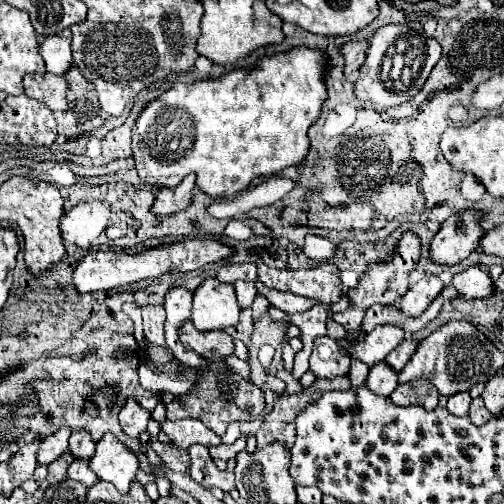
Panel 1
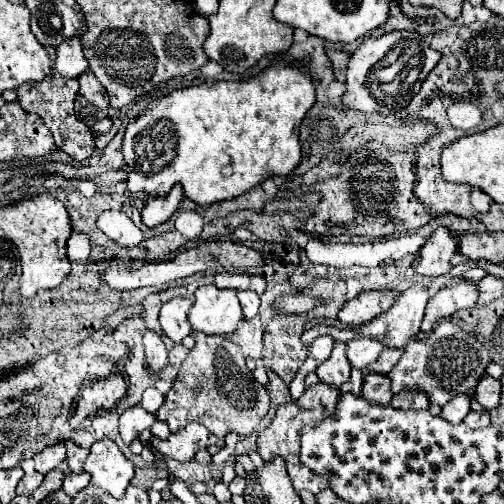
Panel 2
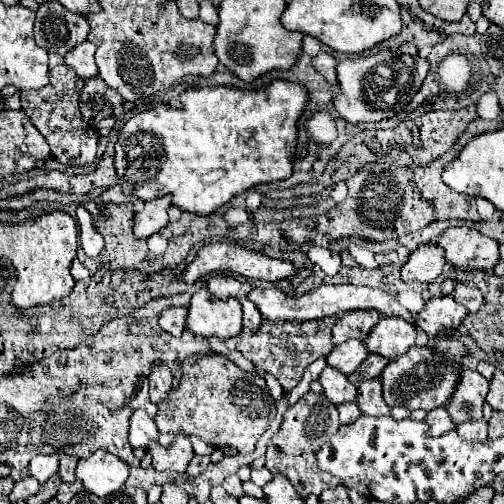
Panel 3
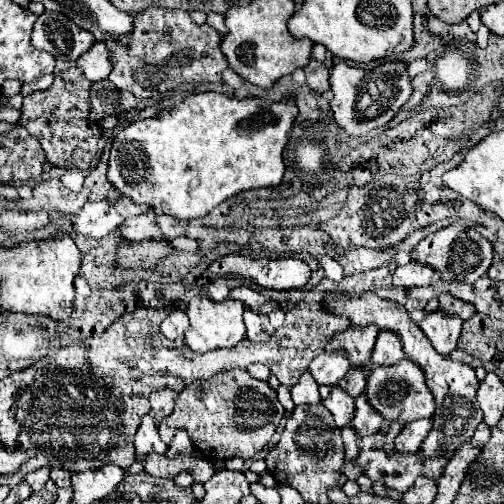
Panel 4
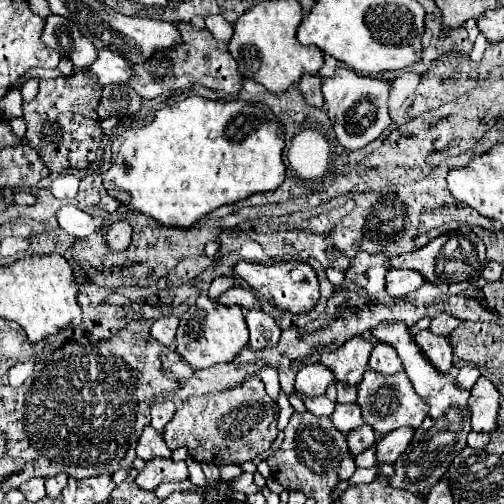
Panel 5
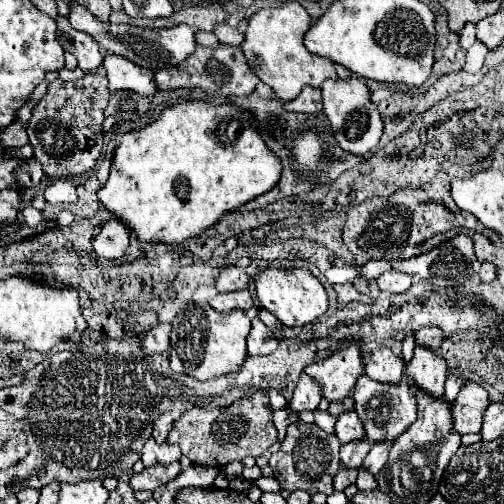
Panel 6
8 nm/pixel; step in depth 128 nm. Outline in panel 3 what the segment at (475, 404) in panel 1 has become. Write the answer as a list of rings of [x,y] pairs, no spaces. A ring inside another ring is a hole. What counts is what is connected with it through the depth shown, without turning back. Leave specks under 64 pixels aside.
[[[484,418],[464,422],[464,424],[458,426],[456,432],[458,432],[464,440],[468,440],[468,442],[474,442],[474,440],[486,442],[486,440],[488,440],[488,424],[486,424]]]

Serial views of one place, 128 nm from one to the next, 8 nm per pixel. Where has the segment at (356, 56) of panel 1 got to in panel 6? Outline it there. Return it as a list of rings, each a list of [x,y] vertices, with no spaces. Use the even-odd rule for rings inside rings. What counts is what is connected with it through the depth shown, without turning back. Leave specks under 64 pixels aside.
[[[304,86],[294,100],[284,102],[284,108],[290,112],[308,112],[308,114],[322,112],[322,94],[312,86]]]

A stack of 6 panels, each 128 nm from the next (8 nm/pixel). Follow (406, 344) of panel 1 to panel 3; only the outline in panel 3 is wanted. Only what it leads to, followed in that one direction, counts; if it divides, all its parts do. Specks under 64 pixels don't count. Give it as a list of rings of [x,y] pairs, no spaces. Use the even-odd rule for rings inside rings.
[[[370,354],[370,356],[366,358],[366,362],[360,364],[360,368],[358,368],[354,374],[350,374],[348,378],[350,378],[352,384],[358,384],[360,380],[368,380],[368,378],[380,376],[380,372],[386,368],[388,362],[390,362],[390,360],[384,360],[382,356],[374,356],[374,354]]]

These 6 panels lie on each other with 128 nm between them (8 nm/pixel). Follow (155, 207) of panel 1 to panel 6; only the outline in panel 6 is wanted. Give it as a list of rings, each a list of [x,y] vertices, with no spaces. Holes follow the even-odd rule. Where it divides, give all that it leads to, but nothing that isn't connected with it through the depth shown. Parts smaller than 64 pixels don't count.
[[[114,218],[102,226],[92,246],[96,254],[102,258],[122,258],[128,248],[128,234],[130,234],[128,226],[122,220]]]

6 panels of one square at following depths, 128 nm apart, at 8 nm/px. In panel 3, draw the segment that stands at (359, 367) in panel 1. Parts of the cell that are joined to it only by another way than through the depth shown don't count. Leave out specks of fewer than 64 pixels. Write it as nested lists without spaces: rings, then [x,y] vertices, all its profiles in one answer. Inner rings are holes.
[[[352,400],[352,404],[340,404],[338,412],[340,412],[340,420],[344,420],[344,424],[350,424],[352,420],[356,420],[356,416],[360,416],[360,408],[358,408],[356,400]]]

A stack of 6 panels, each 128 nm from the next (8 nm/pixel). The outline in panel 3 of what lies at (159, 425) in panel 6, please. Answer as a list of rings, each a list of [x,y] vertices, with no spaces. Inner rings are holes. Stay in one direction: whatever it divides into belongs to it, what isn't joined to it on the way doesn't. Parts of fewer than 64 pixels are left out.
[[[152,364],[152,372],[148,376],[150,380],[150,400],[160,402],[166,392],[172,388],[172,372],[166,364]]]

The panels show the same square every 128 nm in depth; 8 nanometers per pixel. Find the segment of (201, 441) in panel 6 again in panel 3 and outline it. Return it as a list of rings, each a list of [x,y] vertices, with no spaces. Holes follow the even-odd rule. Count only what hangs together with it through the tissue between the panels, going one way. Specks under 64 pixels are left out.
[[[212,352],[192,354],[182,362],[180,382],[168,392],[162,404],[158,404],[158,410],[154,420],[160,432],[194,434],[212,446],[232,444],[242,454],[254,450],[258,438],[276,414],[274,398],[262,376],[244,372],[228,356]]]

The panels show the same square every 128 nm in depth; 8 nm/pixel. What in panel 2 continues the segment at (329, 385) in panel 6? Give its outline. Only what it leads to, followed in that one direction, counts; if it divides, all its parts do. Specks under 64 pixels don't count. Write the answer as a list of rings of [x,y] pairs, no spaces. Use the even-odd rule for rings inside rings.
[[[372,290],[372,292],[362,292],[360,296],[348,300],[340,314],[338,320],[346,322],[346,324],[362,324],[368,322],[372,318],[376,318],[378,314],[386,312],[392,302],[394,302],[396,292],[388,290],[388,292],[380,292],[380,290]]]

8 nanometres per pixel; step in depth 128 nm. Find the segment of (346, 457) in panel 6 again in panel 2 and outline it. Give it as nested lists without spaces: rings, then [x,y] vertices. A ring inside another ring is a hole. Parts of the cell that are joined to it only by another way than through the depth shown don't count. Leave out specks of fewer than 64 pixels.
[[[366,374],[362,384],[362,396],[376,404],[390,404],[392,390],[388,384],[388,376],[384,374]]]

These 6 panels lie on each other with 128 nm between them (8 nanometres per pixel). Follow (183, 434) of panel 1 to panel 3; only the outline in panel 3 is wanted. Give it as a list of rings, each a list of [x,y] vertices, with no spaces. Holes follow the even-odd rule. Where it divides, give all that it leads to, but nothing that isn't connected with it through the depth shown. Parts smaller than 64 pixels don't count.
[[[178,436],[168,448],[152,442],[148,446],[152,454],[152,466],[156,470],[176,470],[176,472],[186,472],[186,466],[194,458],[194,448],[188,440],[188,436]]]

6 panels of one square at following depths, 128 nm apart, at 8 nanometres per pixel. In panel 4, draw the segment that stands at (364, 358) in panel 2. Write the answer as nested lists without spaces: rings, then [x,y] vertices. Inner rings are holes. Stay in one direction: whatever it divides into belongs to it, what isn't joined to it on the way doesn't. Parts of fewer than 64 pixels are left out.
[[[322,352],[320,356],[316,356],[312,362],[310,362],[310,372],[314,376],[314,380],[318,384],[338,384],[344,374],[350,370],[352,364],[348,364],[348,358],[344,356],[344,352]]]

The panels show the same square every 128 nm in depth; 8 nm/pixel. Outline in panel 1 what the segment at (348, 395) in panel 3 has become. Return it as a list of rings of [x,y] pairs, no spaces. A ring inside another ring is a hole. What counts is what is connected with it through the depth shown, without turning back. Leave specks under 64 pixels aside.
[[[318,336],[310,356],[310,370],[316,378],[336,378],[348,374],[350,356],[342,354],[340,346],[330,336]]]

